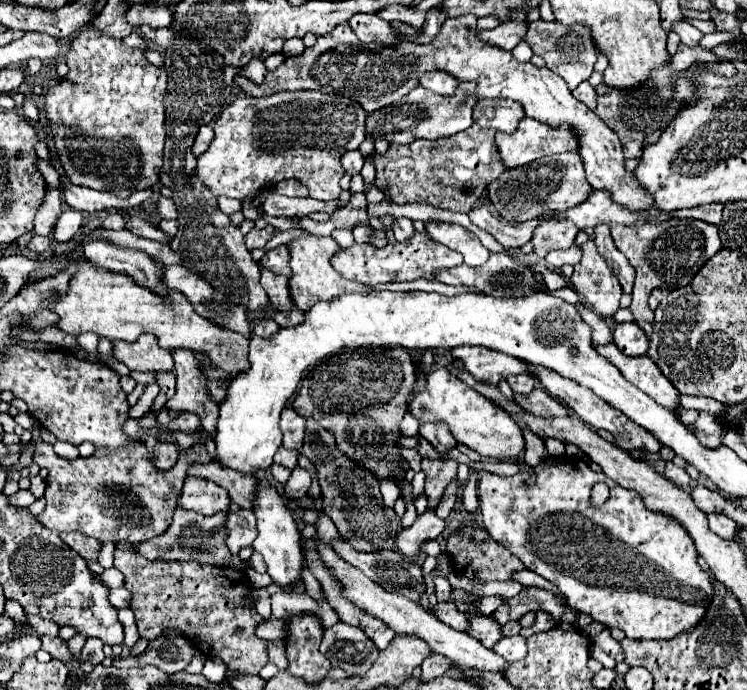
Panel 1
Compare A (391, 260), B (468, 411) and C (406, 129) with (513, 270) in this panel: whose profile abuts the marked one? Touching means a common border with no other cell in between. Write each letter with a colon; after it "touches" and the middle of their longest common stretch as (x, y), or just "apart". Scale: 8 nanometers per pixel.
A: touches (445, 267)
B: apart
C: apart

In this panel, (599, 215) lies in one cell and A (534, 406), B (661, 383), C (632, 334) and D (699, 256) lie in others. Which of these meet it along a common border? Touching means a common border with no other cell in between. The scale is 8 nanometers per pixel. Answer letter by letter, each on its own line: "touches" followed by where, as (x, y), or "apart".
A: apart
B: apart
C: apart
D: touches (624, 223)

